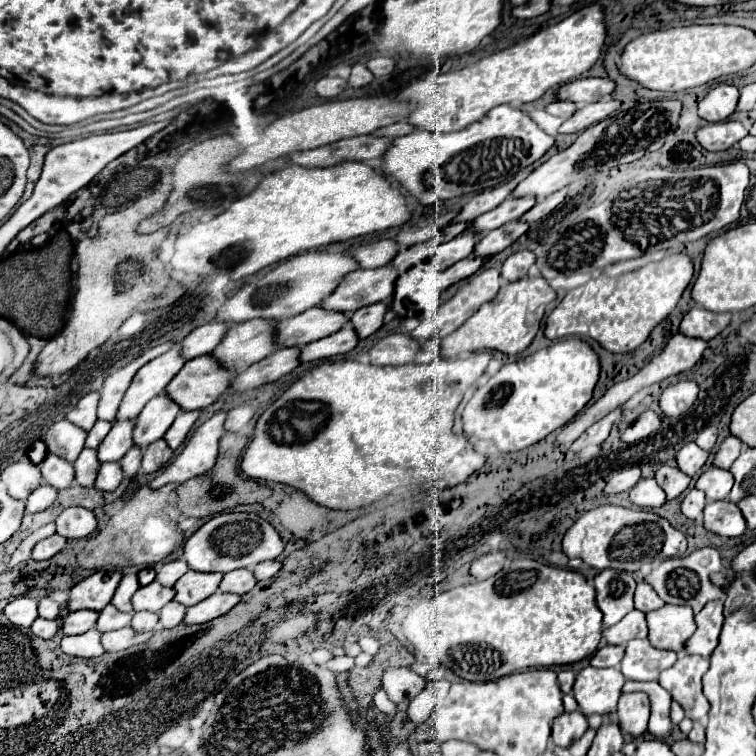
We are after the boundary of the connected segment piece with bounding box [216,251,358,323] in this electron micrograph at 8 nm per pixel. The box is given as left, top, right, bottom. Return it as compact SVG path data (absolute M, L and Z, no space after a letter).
M312 251L312 253L290 257L288 261L280 263L276 269L260 277L256 283L244 285L232 299L228 299L222 305L216 319L228 323L242 323L256 317L262 319L294 317L310 307L320 305L342 283L342 277L346 277L346 273L352 273L354 269L358 269L358 263L354 261L354 257L346 253Z

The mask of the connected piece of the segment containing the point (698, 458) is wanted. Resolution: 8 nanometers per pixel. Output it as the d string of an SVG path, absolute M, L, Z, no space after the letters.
M688 443L688 445L684 445L684 447L676 453L678 467L680 467L686 475L690 475L690 477L704 467L706 459L708 459L708 453L706 453L704 449L700 449L696 443Z

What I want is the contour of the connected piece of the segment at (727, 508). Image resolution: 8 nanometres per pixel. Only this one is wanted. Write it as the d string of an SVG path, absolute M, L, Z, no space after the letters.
M714 501L706 503L704 527L716 535L736 537L744 533L746 519L732 501Z

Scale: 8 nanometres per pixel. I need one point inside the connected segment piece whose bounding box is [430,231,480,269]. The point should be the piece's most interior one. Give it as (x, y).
(447, 254)

